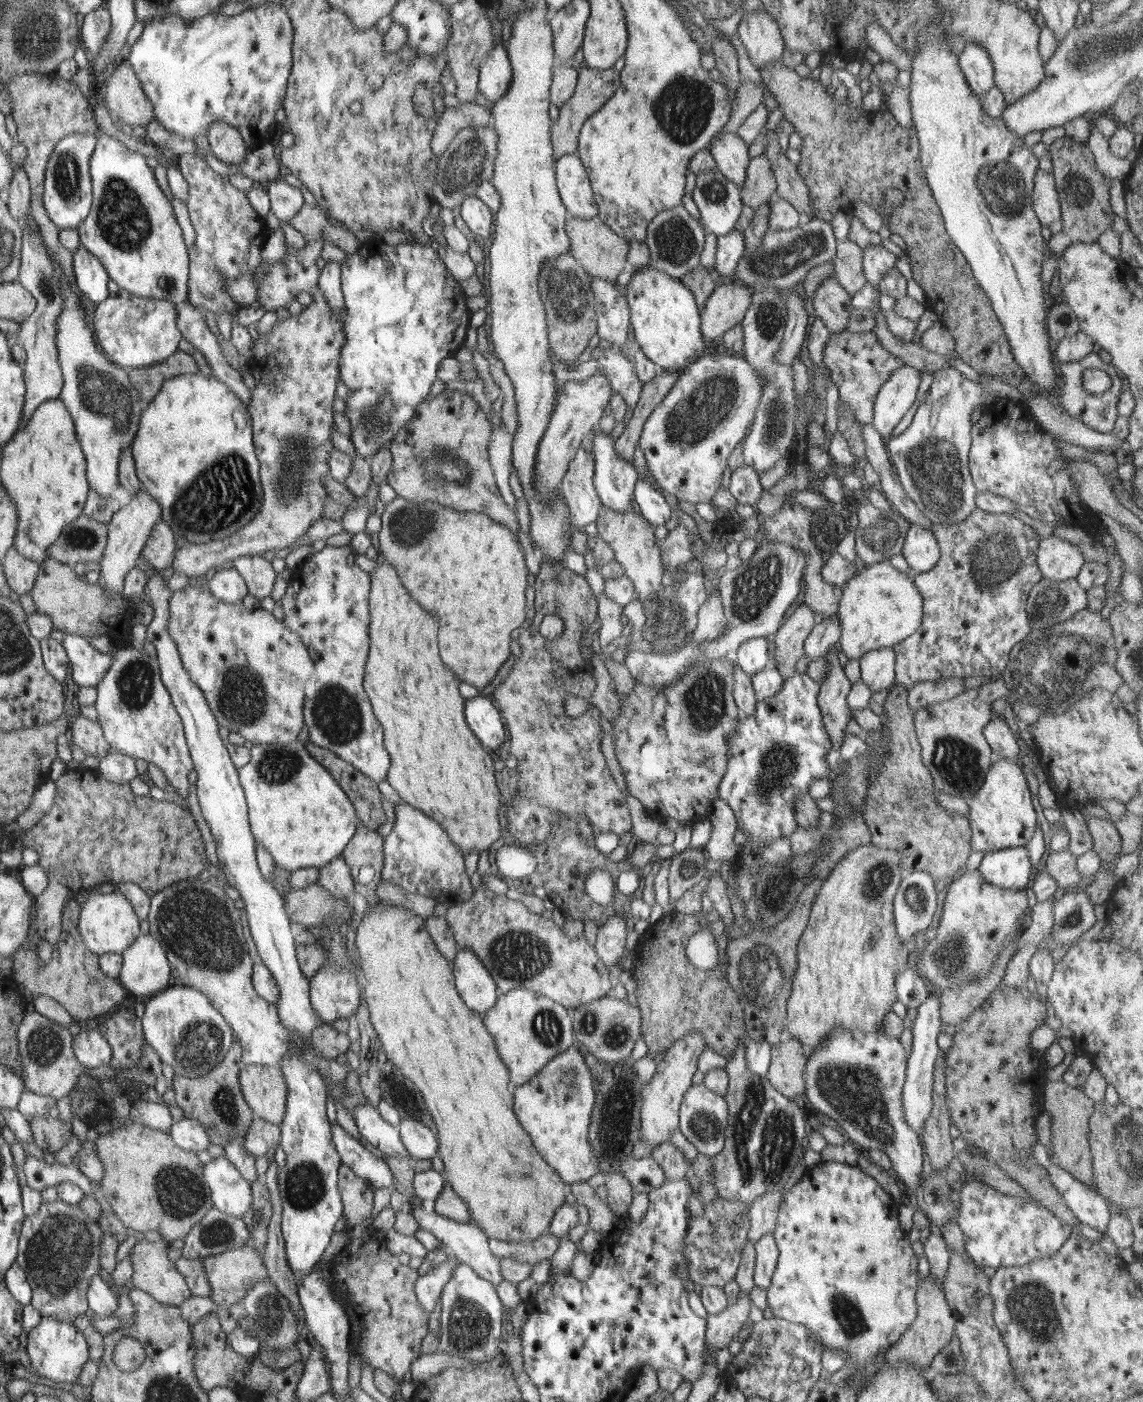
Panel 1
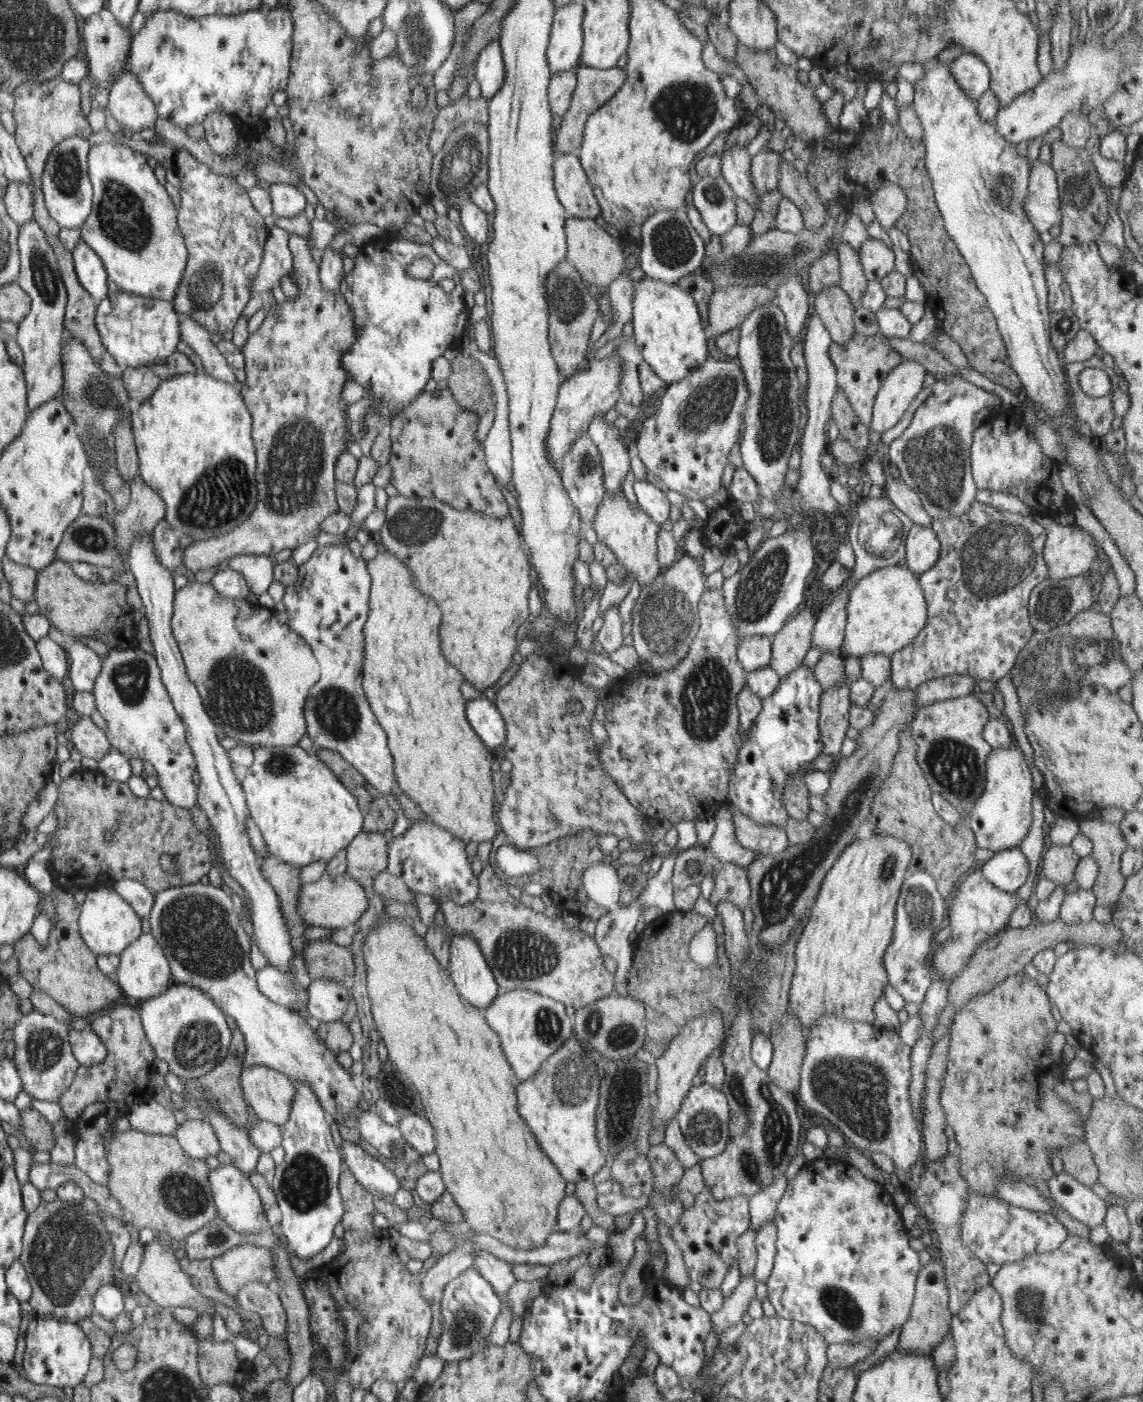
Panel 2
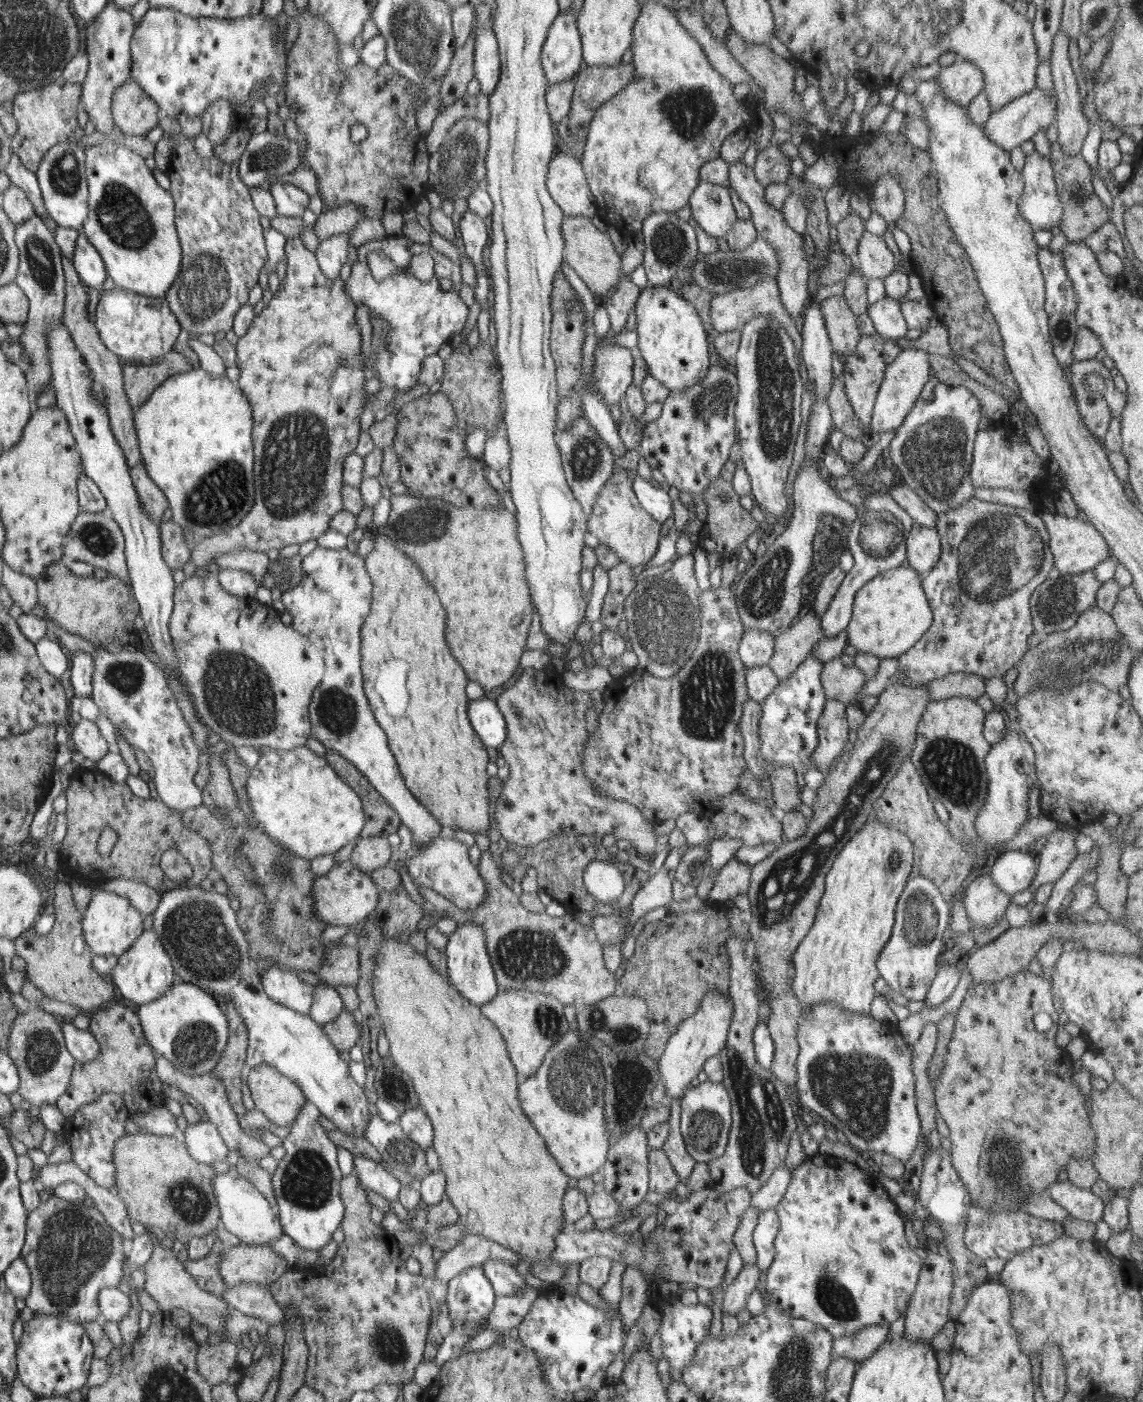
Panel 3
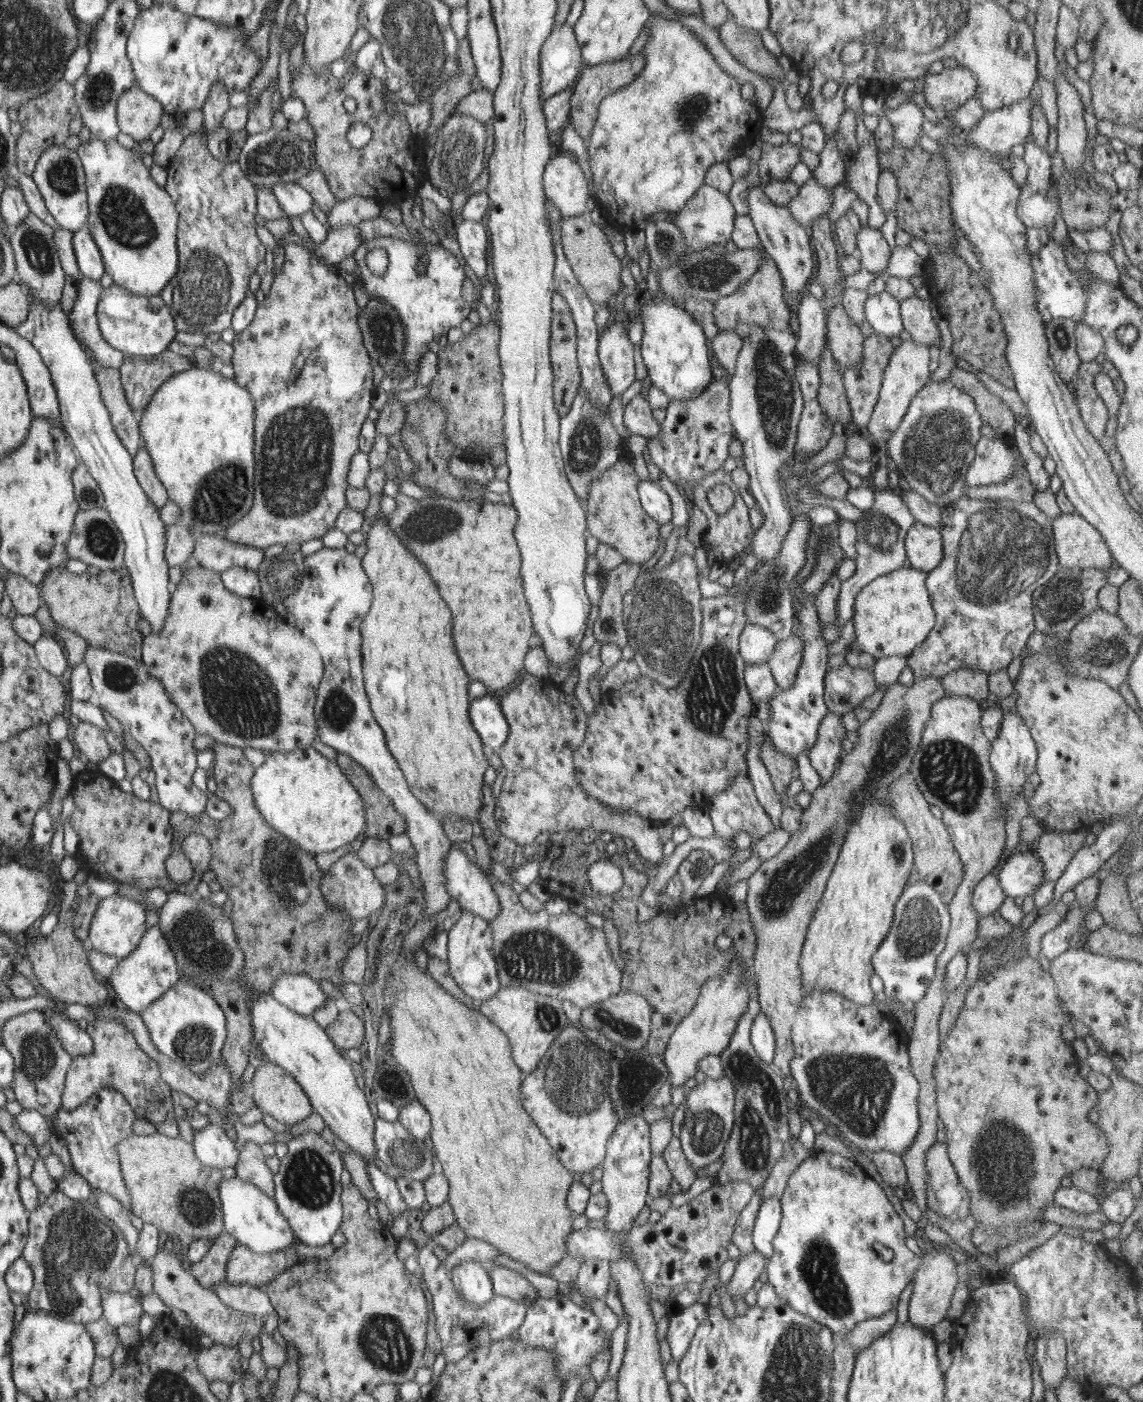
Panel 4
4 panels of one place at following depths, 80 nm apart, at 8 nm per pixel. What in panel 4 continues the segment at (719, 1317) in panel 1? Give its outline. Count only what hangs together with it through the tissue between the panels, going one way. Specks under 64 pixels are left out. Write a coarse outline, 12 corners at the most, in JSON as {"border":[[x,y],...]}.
{"border":[[757,1250],[743,1256],[727,1286],[732,1301],[753,1289],[766,1260]]}

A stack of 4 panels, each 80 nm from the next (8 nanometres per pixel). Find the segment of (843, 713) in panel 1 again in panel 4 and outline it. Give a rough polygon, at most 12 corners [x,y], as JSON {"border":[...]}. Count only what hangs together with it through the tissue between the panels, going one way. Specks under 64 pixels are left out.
{"border":[[829,710],[807,751],[822,783],[842,757],[848,730],[841,714]]}

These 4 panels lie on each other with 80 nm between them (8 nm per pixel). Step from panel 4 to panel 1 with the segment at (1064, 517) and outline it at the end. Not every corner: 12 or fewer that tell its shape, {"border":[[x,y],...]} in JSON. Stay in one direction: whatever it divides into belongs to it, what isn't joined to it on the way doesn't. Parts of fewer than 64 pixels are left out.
{"border":[[1053,534],[1039,540],[1042,578],[1076,578],[1085,563],[1078,547]]}

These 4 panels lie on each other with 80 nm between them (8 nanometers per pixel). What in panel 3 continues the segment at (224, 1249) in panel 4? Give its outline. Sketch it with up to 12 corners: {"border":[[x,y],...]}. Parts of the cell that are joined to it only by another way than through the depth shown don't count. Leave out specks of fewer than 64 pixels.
{"border":[[224,1252],[183,1266],[200,1288],[220,1298],[227,1289],[219,1273]]}

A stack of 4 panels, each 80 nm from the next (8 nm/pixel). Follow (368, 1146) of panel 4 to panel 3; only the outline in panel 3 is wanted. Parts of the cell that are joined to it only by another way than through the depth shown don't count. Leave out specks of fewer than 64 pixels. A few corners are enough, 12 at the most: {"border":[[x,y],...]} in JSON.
{"border":[[163,891],[152,929],[182,982],[229,998],[246,1068],[270,1065],[365,1137],[369,1102],[309,1014],[250,966],[228,898]]}

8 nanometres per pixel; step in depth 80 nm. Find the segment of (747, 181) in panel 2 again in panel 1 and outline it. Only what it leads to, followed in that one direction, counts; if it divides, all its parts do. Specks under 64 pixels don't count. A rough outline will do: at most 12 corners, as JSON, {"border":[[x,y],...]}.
{"border":[[718,132],[709,150],[740,190],[749,145],[736,133]]}

